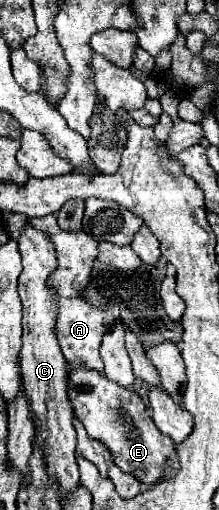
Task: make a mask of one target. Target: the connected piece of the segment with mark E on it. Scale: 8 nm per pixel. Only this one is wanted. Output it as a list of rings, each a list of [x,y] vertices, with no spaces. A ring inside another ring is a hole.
[[[77,368],[69,374],[67,394],[87,434],[95,440],[101,440],[111,450],[113,462],[123,472],[133,474],[141,484],[151,486],[161,482],[167,462],[171,462],[173,468],[179,468],[175,442],[155,428],[153,420],[147,416],[143,400],[135,390],[123,388],[95,370]]]

